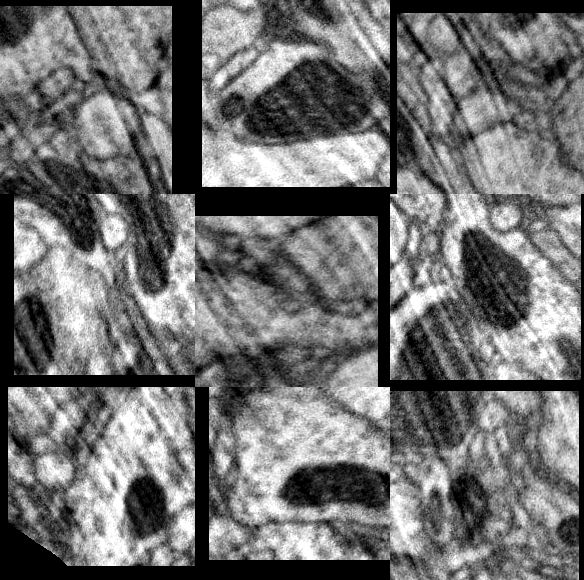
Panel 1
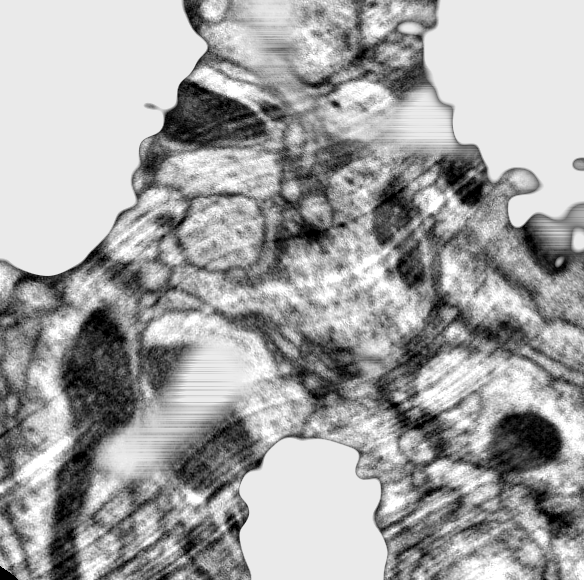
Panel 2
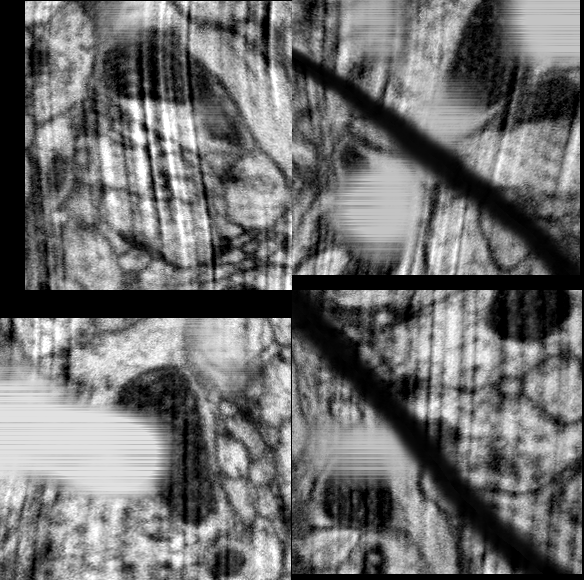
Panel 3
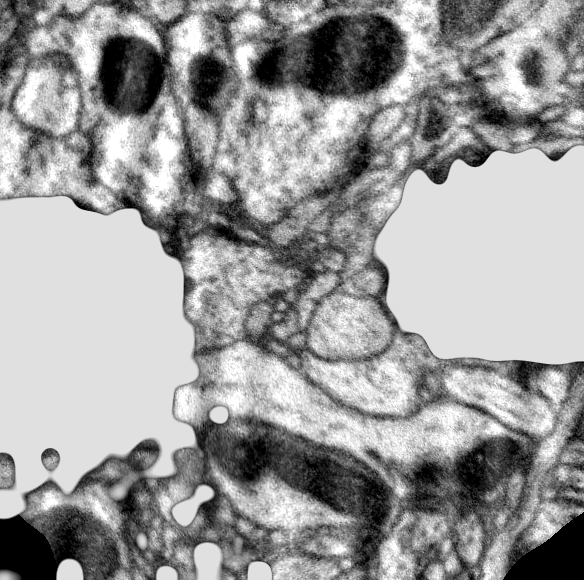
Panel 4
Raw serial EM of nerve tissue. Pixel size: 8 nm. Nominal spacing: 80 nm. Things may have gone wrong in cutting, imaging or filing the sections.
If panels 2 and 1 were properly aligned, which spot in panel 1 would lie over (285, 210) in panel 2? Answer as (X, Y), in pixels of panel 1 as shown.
(250, 249)

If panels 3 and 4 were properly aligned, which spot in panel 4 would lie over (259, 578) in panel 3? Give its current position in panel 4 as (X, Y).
(169, 54)

